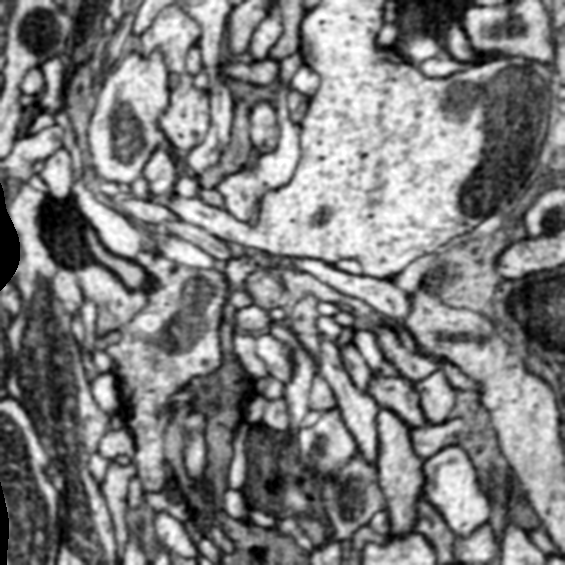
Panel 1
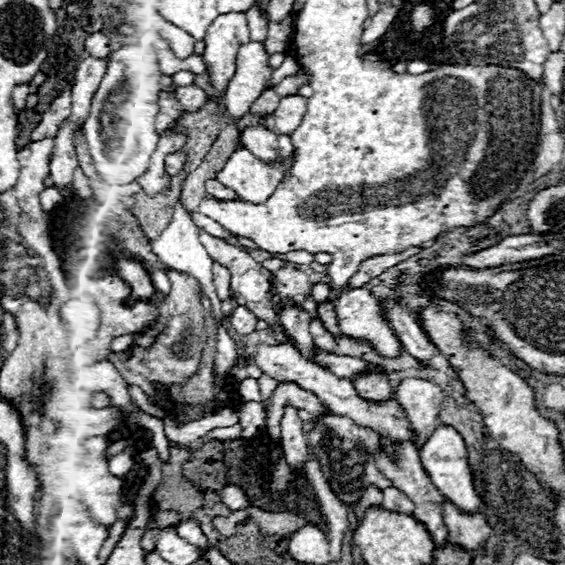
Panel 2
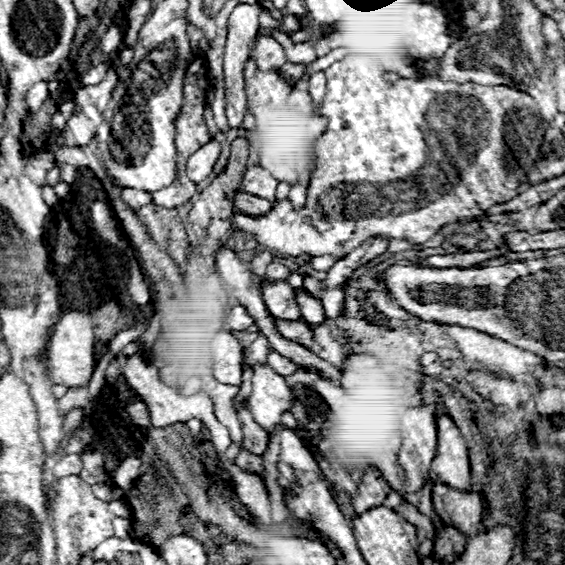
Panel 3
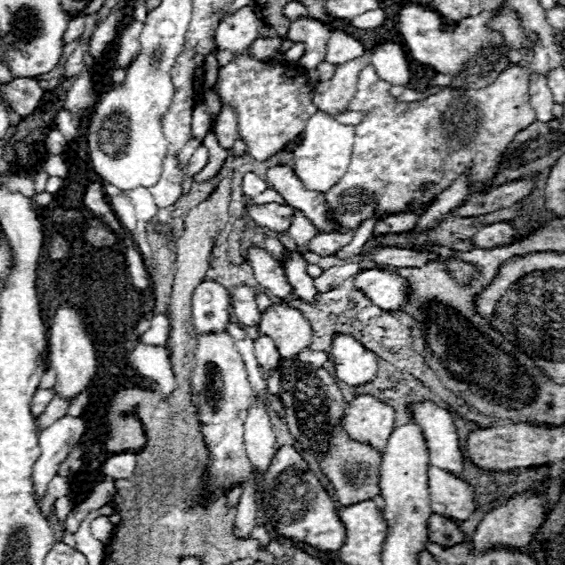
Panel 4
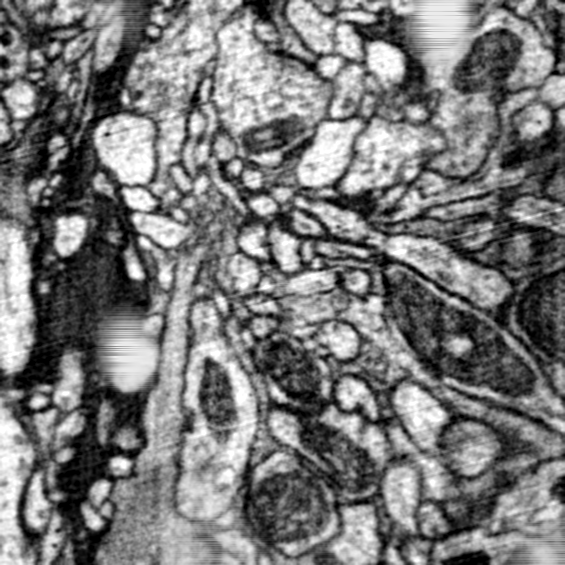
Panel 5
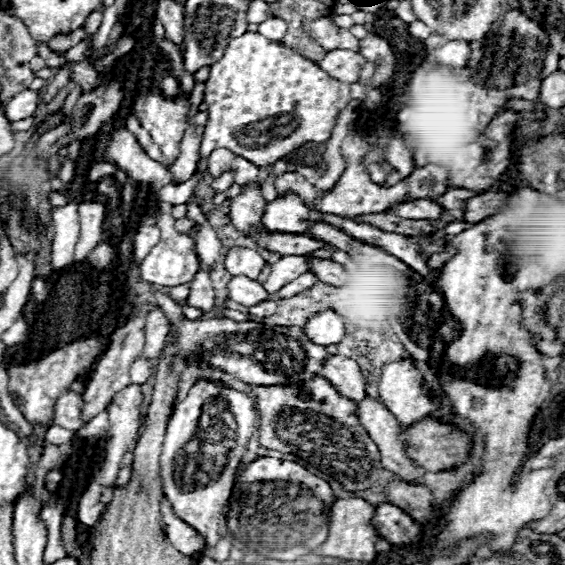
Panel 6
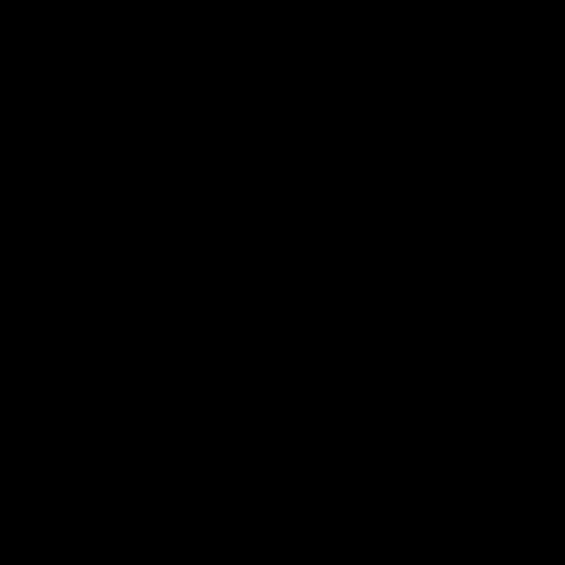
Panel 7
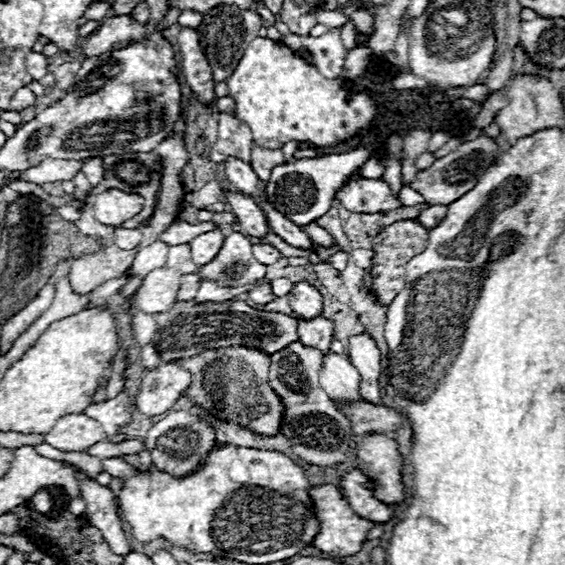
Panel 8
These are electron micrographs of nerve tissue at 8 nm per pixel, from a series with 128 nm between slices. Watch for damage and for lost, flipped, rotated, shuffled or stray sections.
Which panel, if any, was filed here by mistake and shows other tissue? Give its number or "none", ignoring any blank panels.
none

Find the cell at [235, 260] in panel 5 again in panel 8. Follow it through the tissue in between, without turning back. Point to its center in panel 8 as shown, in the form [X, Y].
[267, 255]

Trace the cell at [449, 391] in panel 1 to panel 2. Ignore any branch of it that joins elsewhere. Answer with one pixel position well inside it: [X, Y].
[421, 399]

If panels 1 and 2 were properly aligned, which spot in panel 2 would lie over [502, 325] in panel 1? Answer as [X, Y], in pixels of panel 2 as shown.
[496, 322]

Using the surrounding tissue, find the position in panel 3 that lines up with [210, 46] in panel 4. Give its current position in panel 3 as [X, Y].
[216, 37]

